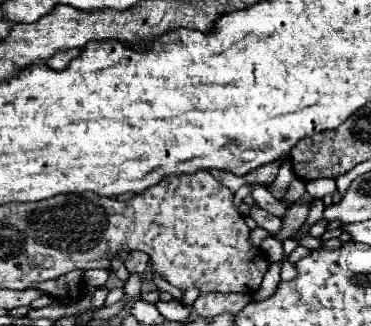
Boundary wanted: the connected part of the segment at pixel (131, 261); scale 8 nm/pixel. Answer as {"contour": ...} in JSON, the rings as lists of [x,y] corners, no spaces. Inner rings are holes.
{"contour":[[[130,253],[130,255],[126,257],[124,265],[126,265],[126,269],[128,269],[130,273],[142,273],[142,271],[148,267],[148,261],[150,261],[150,257],[144,255],[144,253]]]}

